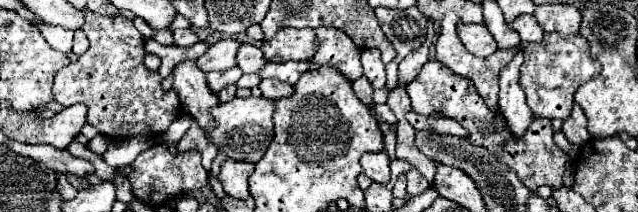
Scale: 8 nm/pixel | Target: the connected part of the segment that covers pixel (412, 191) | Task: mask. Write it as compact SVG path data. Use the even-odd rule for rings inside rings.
M408 170L406 172L406 182L408 182L408 194L410 196L418 196L418 194L422 194L426 188L430 188L430 182L426 182L426 178L418 172L418 170Z

